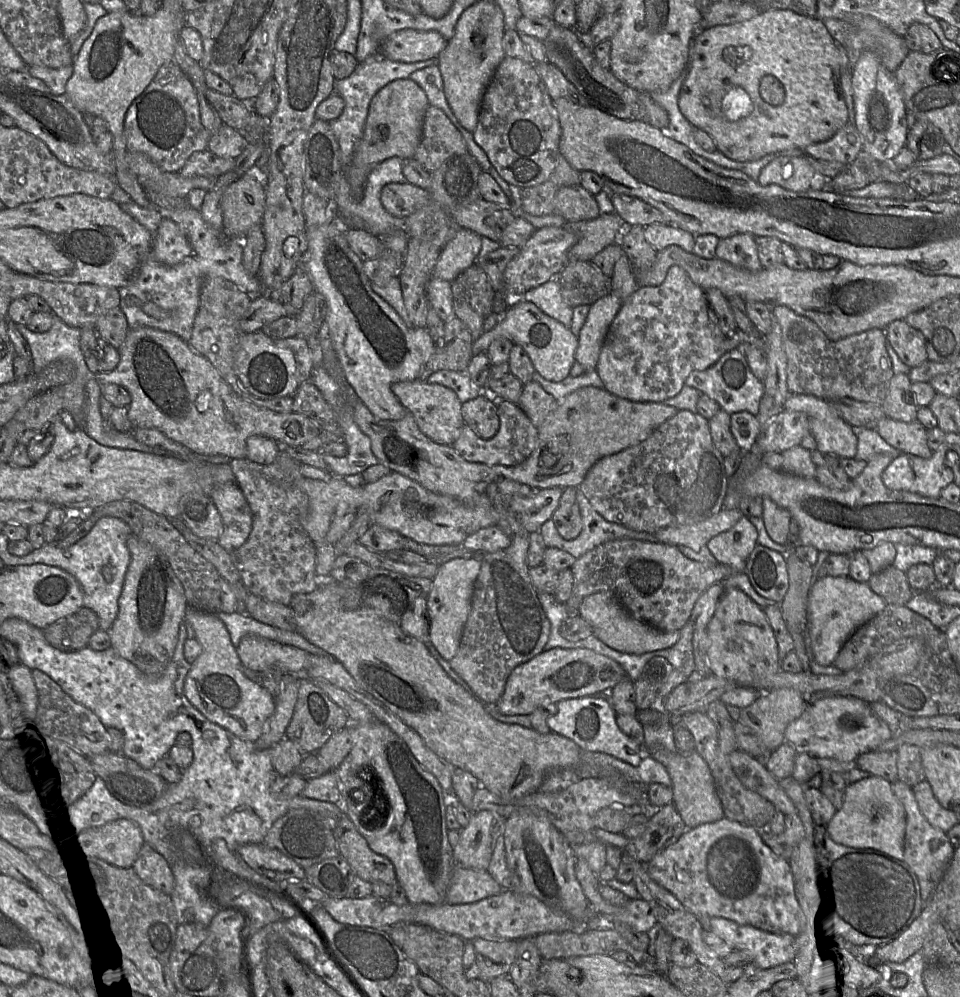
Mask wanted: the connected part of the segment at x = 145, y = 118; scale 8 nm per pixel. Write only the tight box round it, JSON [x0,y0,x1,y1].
[124,62,211,173]

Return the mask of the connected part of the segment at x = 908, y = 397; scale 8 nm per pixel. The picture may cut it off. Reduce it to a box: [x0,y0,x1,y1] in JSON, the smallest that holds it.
[882,374,918,422]

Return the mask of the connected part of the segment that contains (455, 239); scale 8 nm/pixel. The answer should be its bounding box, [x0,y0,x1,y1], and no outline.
[433,228,481,282]

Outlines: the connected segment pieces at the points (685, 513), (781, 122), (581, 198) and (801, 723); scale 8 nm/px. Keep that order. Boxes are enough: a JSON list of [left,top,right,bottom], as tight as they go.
[[576,410,728,534],[678,9,848,161],[554,185,600,222],[784,696,894,764]]

